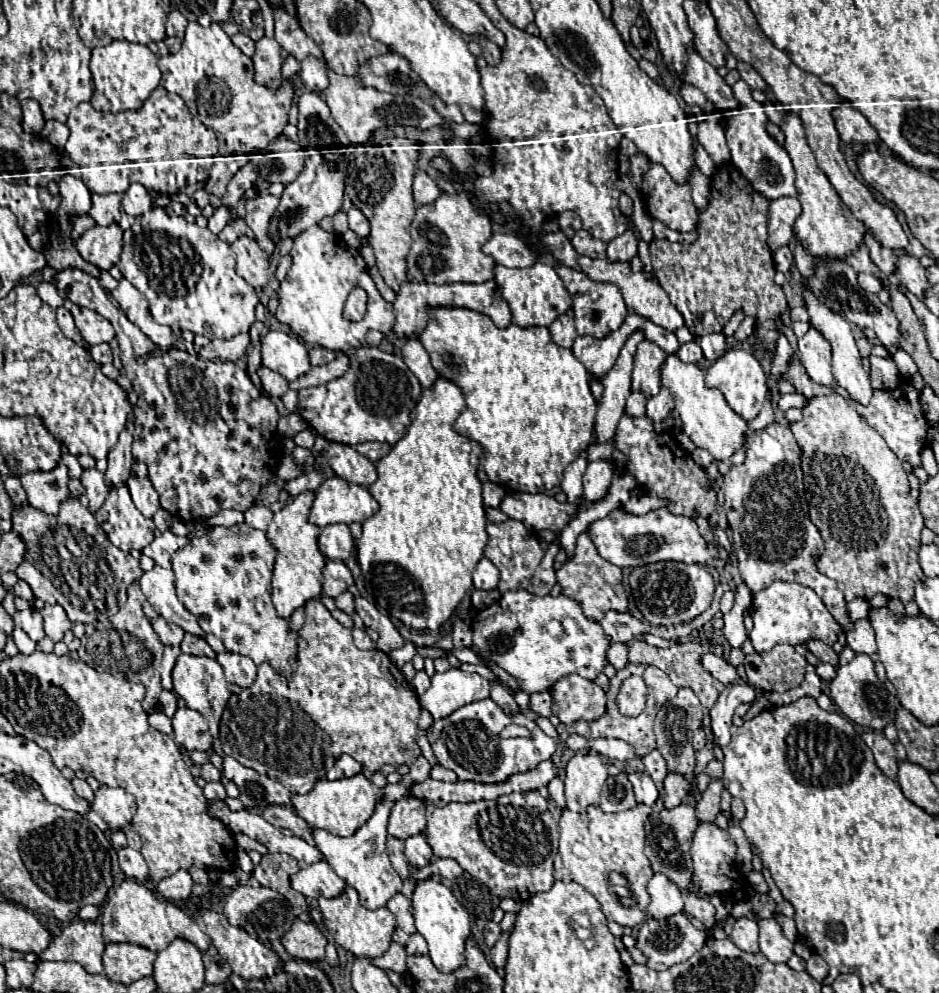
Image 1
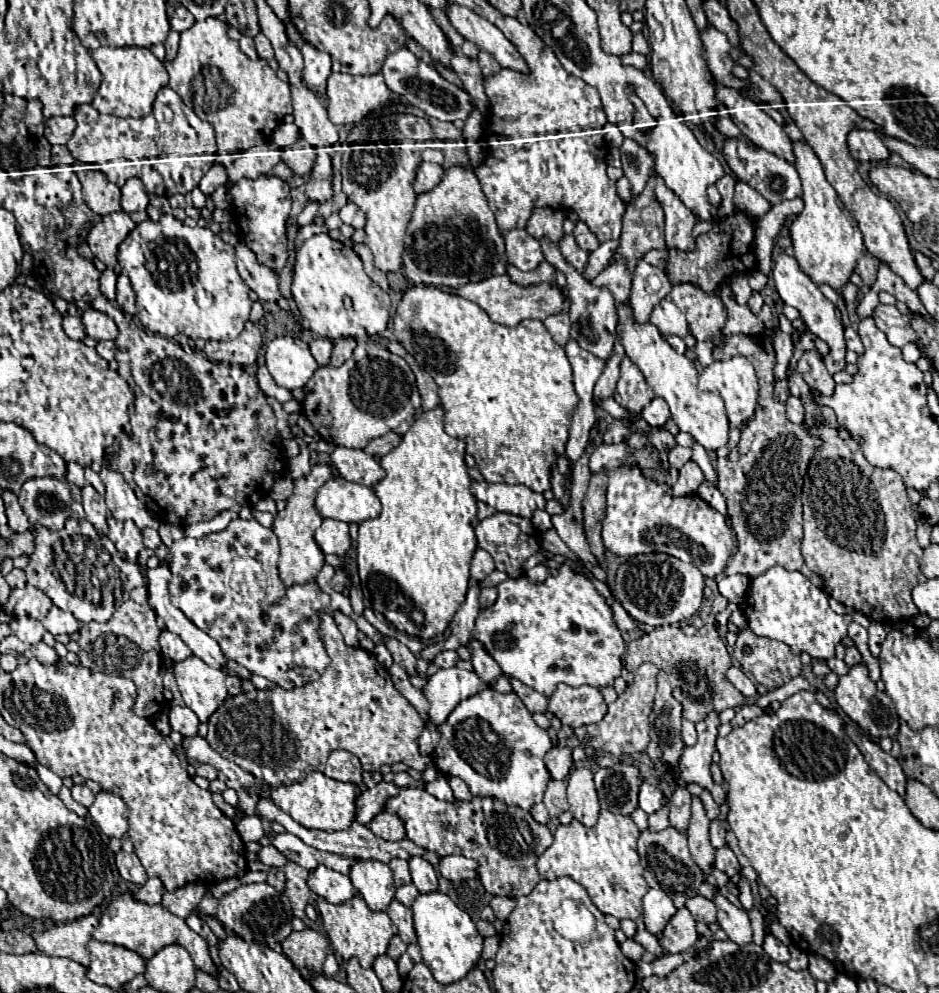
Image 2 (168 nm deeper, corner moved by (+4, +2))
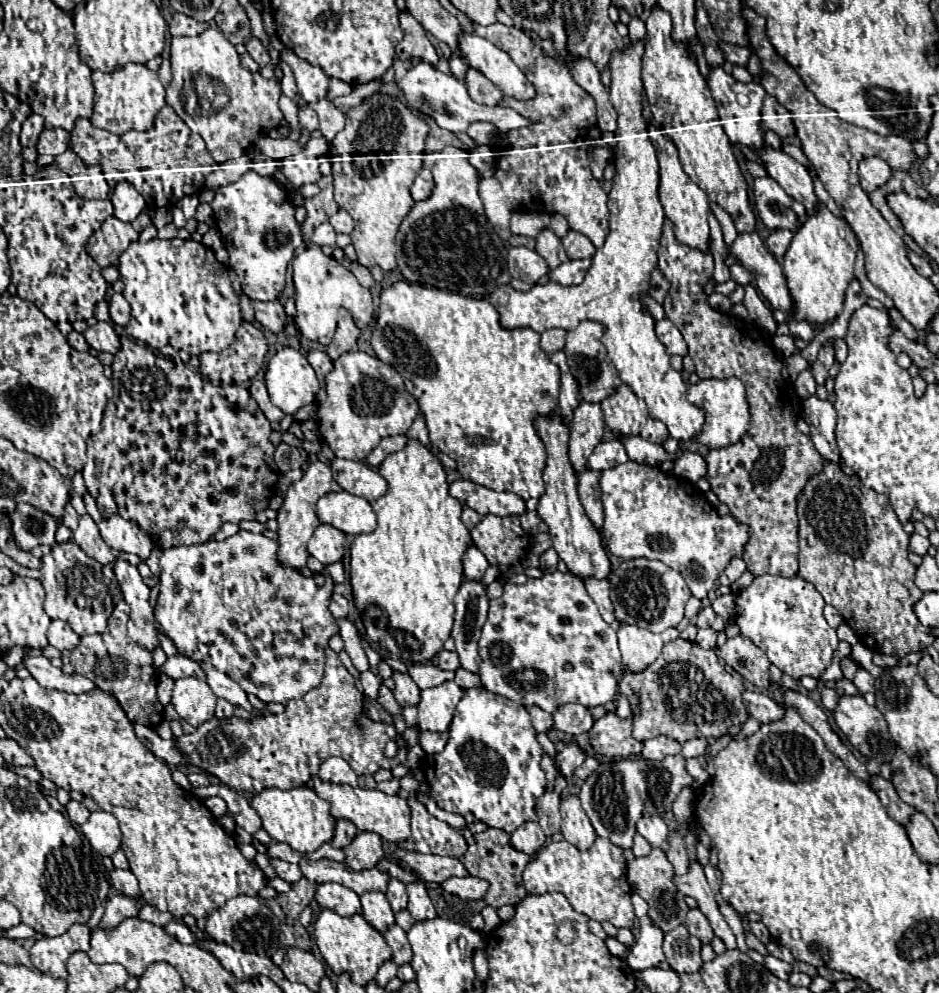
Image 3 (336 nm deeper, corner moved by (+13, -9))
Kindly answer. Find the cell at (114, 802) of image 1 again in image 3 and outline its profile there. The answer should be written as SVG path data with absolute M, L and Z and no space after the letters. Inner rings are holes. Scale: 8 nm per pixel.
M105 811L91 813L87 823L81 827L81 831L99 855L111 857L121 845L119 823L111 813L105 813Z

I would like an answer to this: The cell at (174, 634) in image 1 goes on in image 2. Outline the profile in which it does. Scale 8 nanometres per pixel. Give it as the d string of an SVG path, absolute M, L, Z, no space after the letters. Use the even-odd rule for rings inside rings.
M168 630L160 632L160 648L162 648L162 654L172 658L174 662L180 662L192 654L190 648L184 644L184 640L180 636L174 636Z

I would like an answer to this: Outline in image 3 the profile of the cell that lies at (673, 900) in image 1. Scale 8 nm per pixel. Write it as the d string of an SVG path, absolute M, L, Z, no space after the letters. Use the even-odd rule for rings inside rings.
M633 893L631 901L633 901L633 907L635 907L635 915L641 923L641 933L639 933L635 945L631 947L631 953L627 955L627 965L633 971L643 971L643 969L649 969L649 967L657 967L659 963L665 961L663 949L661 949L663 933L647 917L645 899L639 897L637 893Z

